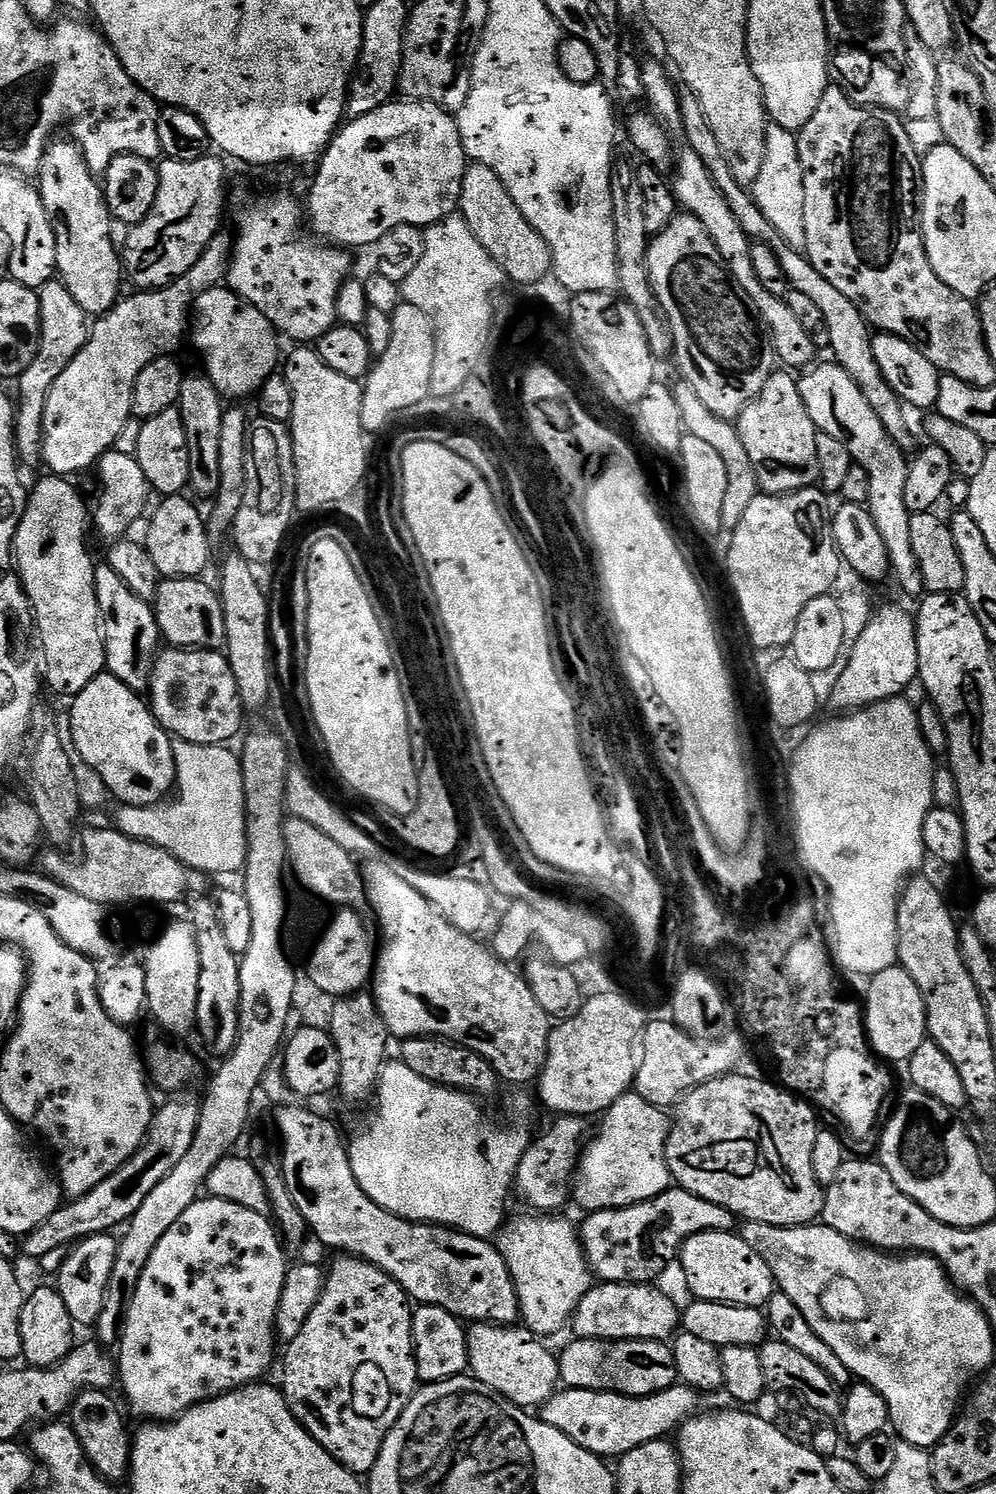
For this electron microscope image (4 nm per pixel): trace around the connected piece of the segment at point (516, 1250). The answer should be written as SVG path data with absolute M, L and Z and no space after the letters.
M528 1214L532 1216L516 1216L507 1221L498 1233L498 1247L506 1266L510 1270L510 1278L514 1282L514 1290L520 1303L520 1320L538 1338L549 1338L555 1332L569 1327L572 1315L582 1302L582 1298L594 1286L592 1269L584 1256L584 1245L580 1243L577 1225L563 1220L560 1214Z

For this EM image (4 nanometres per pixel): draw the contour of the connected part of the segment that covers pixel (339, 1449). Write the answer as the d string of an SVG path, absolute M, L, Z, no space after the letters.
M347 1254L341 1255L340 1260L336 1260L326 1272L324 1281L324 1293L322 1298L318 1298L318 1306L314 1306L314 1310L310 1314L310 1318L306 1322L306 1326L302 1326L302 1334L298 1334L298 1338L287 1341L285 1350L282 1352L282 1360L284 1356L284 1384L282 1383L282 1391L286 1402L290 1406L290 1410L294 1414L297 1422L306 1429L310 1435L323 1446L326 1451L348 1471L357 1474L367 1474L372 1471L374 1462L378 1462L378 1454L384 1445L384 1439L390 1434L390 1430L398 1422L398 1418L406 1410L406 1406L411 1402L412 1397L418 1391L418 1381L416 1379L416 1355L412 1353L412 1314L413 1305L410 1298L402 1290L402 1286L398 1286L398 1282L394 1282L394 1278L390 1278L382 1270L378 1270L378 1266L368 1264L364 1260L357 1260L354 1256Z

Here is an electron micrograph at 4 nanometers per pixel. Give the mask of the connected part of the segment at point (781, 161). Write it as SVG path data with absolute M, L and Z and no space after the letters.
M769 123L766 130L766 158L762 158L762 170L750 191L758 210L766 214L766 222L778 230L782 242L795 252L806 253L806 186L802 186L802 162L798 158L797 133Z

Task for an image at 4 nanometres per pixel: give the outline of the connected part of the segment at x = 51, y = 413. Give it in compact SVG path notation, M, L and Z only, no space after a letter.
M217 232L198 262L174 283L165 288L136 290L133 296L125 295L91 325L86 346L78 350L78 358L66 366L58 382L54 382L50 398L46 398L40 455L43 467L48 467L51 475L75 477L75 472L84 472L91 464L93 467L117 447L116 439L123 434L128 420L133 419L132 395L138 374L159 356L175 353L184 331L187 328L189 331L190 313L196 299L206 290L225 283L234 243L233 237L226 232Z

